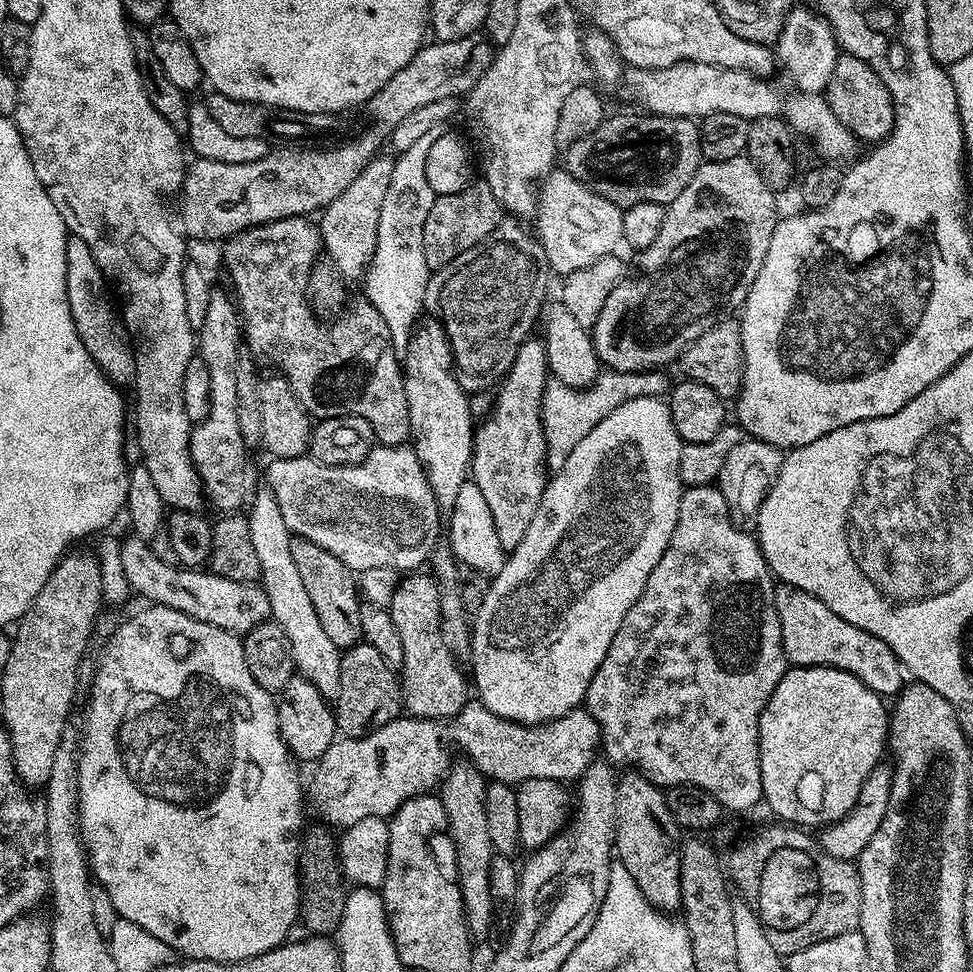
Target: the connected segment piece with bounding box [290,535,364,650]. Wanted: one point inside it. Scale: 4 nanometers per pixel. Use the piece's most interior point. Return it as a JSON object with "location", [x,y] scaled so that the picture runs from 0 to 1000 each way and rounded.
{"location":[342,604]}

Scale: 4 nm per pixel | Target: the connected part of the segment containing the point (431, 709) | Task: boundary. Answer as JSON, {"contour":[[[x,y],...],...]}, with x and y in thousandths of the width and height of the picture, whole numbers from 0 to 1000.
{"contour":[[[419,591],[407,602],[407,610],[401,622],[405,644],[413,658],[413,683],[409,687],[413,697],[413,724],[422,736],[433,741],[446,741],[456,743],[456,740],[467,739],[471,736],[483,716],[483,708],[479,703],[479,695],[473,692],[470,676],[454,658],[454,636],[452,635],[452,611],[453,604],[447,593],[437,591]]]}

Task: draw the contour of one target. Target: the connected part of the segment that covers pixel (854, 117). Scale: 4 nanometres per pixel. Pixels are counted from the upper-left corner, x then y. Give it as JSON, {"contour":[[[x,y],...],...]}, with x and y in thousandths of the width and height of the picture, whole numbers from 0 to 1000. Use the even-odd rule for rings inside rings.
{"contour":[[[871,56],[860,57],[857,76],[853,76],[853,84],[849,92],[849,102],[853,113],[857,113],[861,126],[873,132],[880,139],[881,145],[903,146],[917,137],[919,130],[917,98],[915,93],[911,93],[906,80],[902,80],[902,76],[898,76],[898,72],[890,68],[890,64]]]}

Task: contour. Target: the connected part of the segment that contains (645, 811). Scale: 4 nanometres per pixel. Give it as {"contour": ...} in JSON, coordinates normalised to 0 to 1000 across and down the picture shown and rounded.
{"contour":[[[653,792],[642,795],[633,803],[632,884],[647,895],[647,903],[652,903],[656,916],[660,916],[673,934],[687,940],[694,939],[699,934],[701,853],[695,847],[693,837],[689,837],[687,821],[679,808],[665,802]]]}

